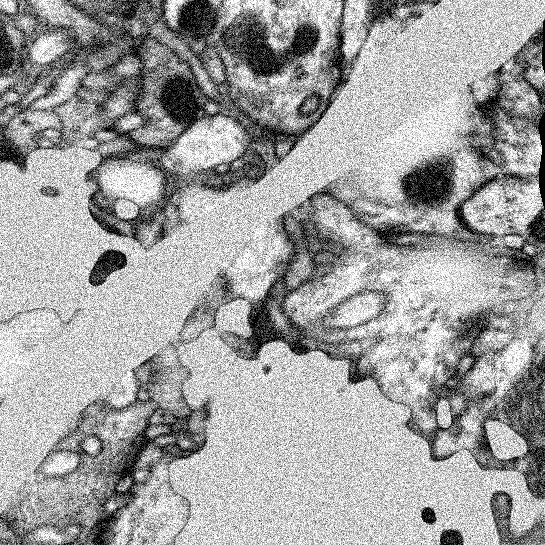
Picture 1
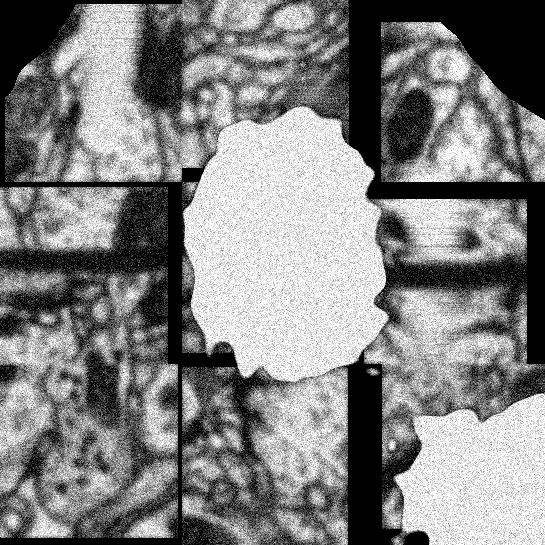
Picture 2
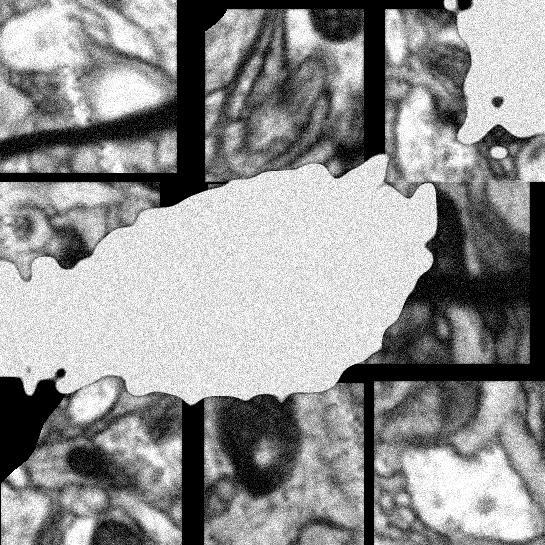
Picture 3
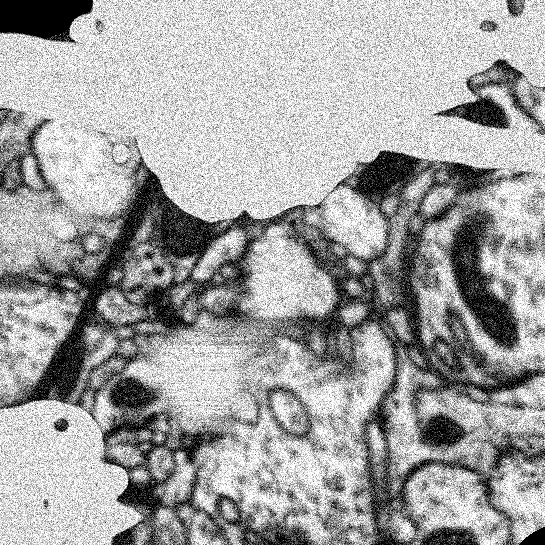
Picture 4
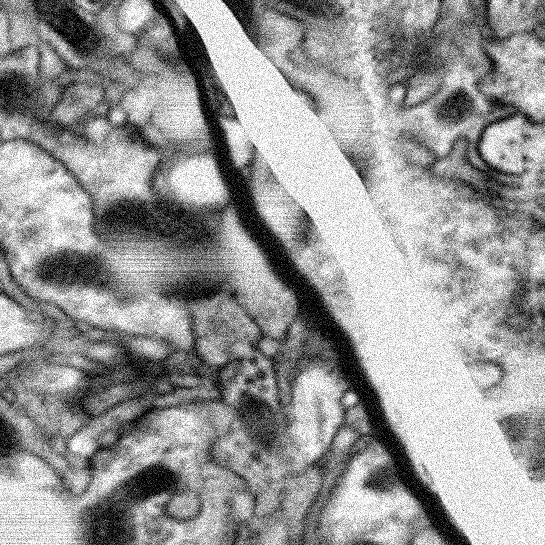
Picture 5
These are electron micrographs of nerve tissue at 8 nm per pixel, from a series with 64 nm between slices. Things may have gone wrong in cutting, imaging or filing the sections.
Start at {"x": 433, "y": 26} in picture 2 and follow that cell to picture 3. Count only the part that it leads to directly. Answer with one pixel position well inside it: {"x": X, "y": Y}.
{"x": 95, "y": 392}

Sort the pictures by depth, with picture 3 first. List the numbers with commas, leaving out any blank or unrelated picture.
3, 5, 2, 4, 1

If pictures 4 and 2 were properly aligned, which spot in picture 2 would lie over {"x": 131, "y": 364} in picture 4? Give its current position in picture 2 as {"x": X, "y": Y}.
{"x": 157, "y": 364}

